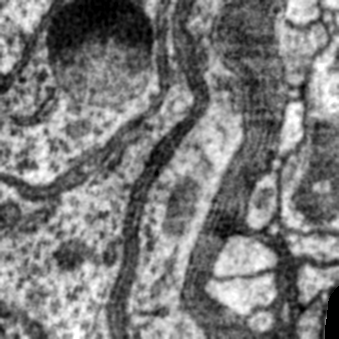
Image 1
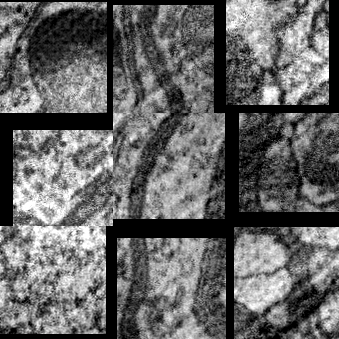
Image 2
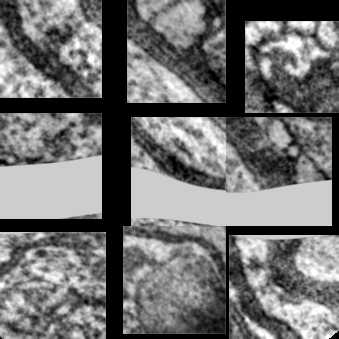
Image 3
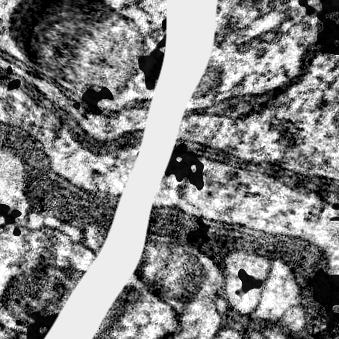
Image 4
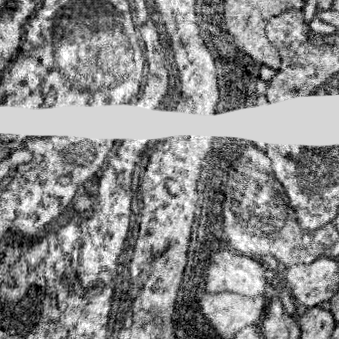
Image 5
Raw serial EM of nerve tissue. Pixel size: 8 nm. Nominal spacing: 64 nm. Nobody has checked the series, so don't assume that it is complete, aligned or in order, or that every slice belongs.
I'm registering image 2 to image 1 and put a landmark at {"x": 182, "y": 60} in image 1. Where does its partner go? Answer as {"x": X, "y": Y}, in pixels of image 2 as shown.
{"x": 158, "y": 63}

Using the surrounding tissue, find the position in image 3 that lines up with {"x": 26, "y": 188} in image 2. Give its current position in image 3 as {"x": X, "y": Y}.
{"x": 41, "y": 281}

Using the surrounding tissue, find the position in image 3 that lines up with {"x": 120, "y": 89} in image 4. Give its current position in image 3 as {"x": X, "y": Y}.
{"x": 178, "y": 259}

